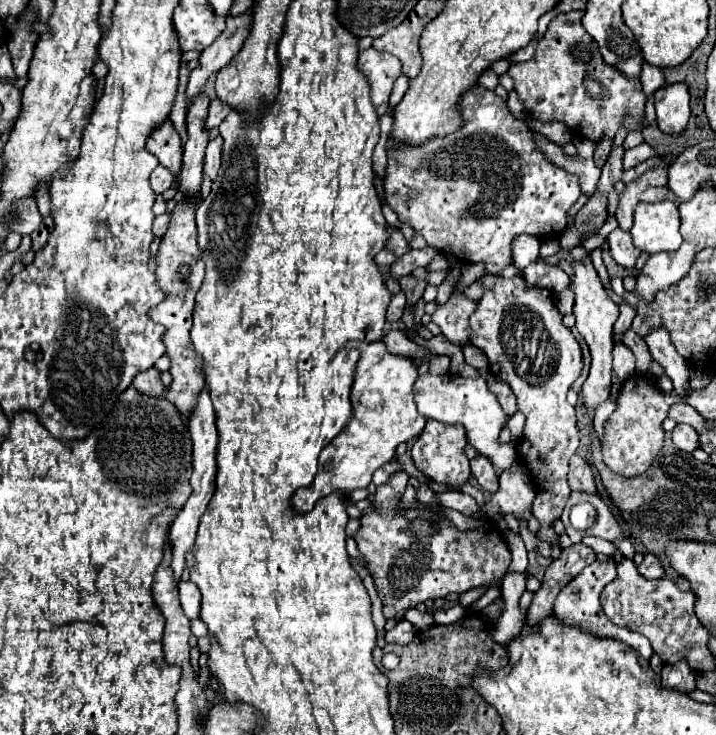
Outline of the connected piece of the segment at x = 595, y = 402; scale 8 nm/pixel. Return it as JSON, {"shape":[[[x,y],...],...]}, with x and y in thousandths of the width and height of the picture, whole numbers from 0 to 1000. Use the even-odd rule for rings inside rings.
{"shape":[[[818,350],[813,358],[799,358],[802,361],[802,382],[799,382],[799,393],[804,399],[804,410],[802,410],[802,431],[804,431],[804,448],[810,450],[813,461],[818,464],[821,475],[824,475],[824,510],[813,524],[813,537],[816,537],[816,554],[818,559],[832,559],[835,551],[841,551],[849,540],[852,540],[852,527],[855,527],[855,475],[858,475],[858,464],[855,464],[855,445],[863,434],[863,415],[849,404],[849,399],[844,396],[844,388],[832,371],[832,366],[824,358],[824,350]]]}

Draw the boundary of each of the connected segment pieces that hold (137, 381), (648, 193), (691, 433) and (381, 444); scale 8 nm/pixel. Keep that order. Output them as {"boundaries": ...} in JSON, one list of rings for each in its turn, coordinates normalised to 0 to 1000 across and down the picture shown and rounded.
{"boundaries":[[[[215,499],[207,502],[207,505],[198,505],[193,513],[187,513],[184,527],[193,529],[193,535],[209,537],[209,540],[221,540],[221,537],[229,535],[229,524],[223,518],[223,507]]],[[[912,254],[894,264],[894,273],[904,276],[916,276],[930,271],[934,263],[934,256],[929,254]]],[[[944,578],[939,586],[939,600],[950,614],[966,616],[969,611],[975,611],[975,589],[964,578]]],[[[536,464],[503,469],[503,488],[497,497],[489,537],[494,562],[475,592],[469,592],[469,597],[455,611],[450,611],[444,644],[436,660],[411,671],[408,687],[413,695],[433,695],[444,679],[466,668],[478,668],[480,673],[486,673],[494,665],[514,663],[522,641],[550,624],[553,608],[559,603],[581,597],[592,586],[595,570],[584,562],[578,548],[581,516],[584,499],[575,486],[545,480]]]]}

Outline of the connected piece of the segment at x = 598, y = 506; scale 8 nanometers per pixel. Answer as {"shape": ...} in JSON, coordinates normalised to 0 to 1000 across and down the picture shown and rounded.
{"shape":[[[802,668],[802,671],[796,673],[796,679],[793,679],[791,690],[788,690],[785,703],[793,703],[796,693],[799,693],[802,687],[813,684],[813,682],[827,684],[827,687],[830,687],[830,693],[832,693],[832,698],[835,698],[835,703],[832,703],[830,714],[827,714],[824,720],[818,720],[818,722],[816,722],[818,728],[841,731],[841,733],[849,733],[849,736],[855,736],[855,739],[860,739],[860,736],[869,736],[869,733],[872,733],[872,725],[869,725],[869,720],[866,720],[863,709],[858,706],[855,695],[849,693],[849,687],[846,687],[835,673],[821,673],[821,671],[807,671],[807,668]]]}

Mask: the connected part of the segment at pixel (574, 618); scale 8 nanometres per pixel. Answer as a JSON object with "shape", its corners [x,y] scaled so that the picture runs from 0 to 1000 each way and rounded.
{"shape":[[[852,758],[849,763],[830,763],[827,769],[816,771],[813,780],[807,785],[802,785],[785,804],[782,810],[777,812],[774,818],[774,839],[782,842],[788,850],[799,850],[799,853],[807,853],[824,864],[832,864],[832,867],[852,867],[852,869],[863,869],[874,878],[880,878],[885,886],[891,886],[899,897],[908,897],[908,891],[913,888],[911,886],[911,878],[902,867],[897,867],[891,859],[880,859],[880,856],[872,856],[872,853],[863,853],[858,850],[841,831],[841,823],[838,823],[838,804],[852,793],[858,790],[860,785],[860,763],[858,758]]]}

